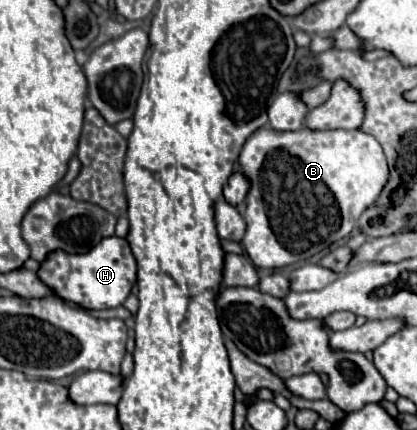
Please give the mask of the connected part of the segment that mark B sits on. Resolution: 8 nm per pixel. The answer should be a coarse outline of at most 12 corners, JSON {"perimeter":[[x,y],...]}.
{"perimeter":[[261,127],[241,243],[277,269],[349,237],[389,177],[361,129]]}

